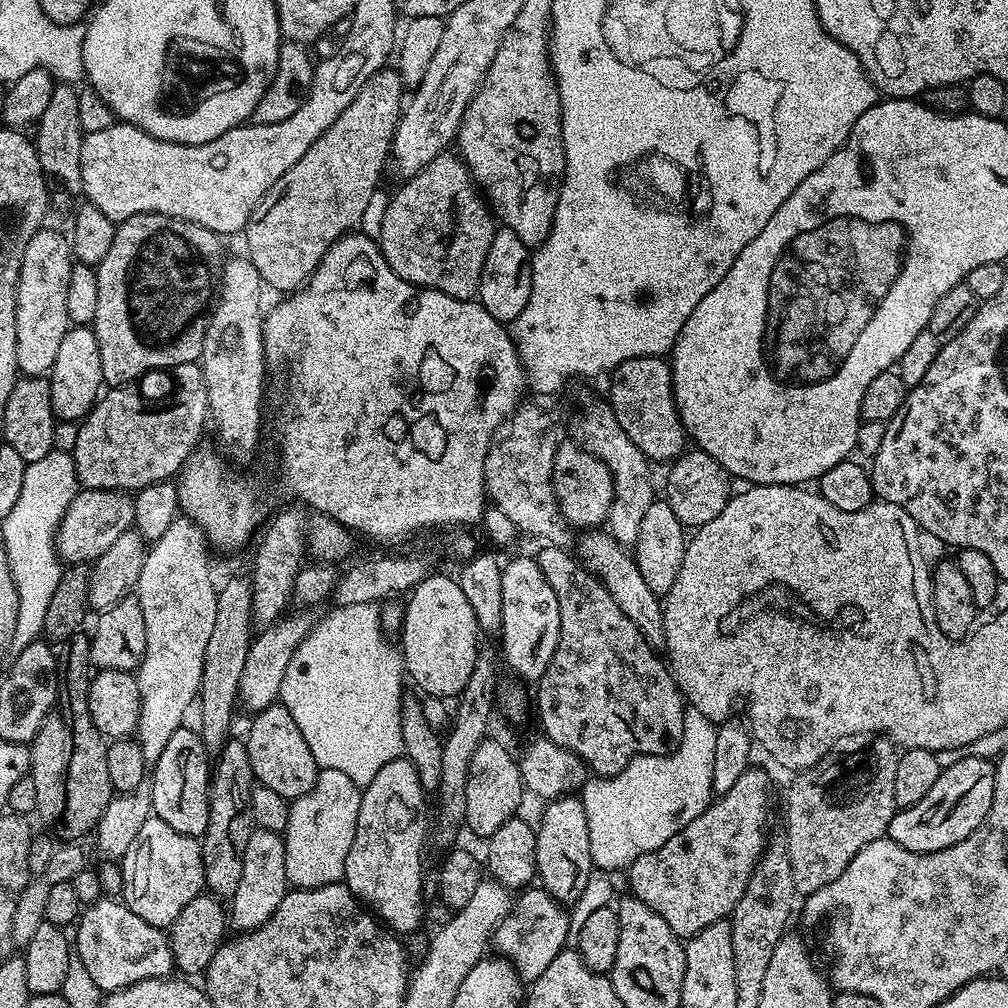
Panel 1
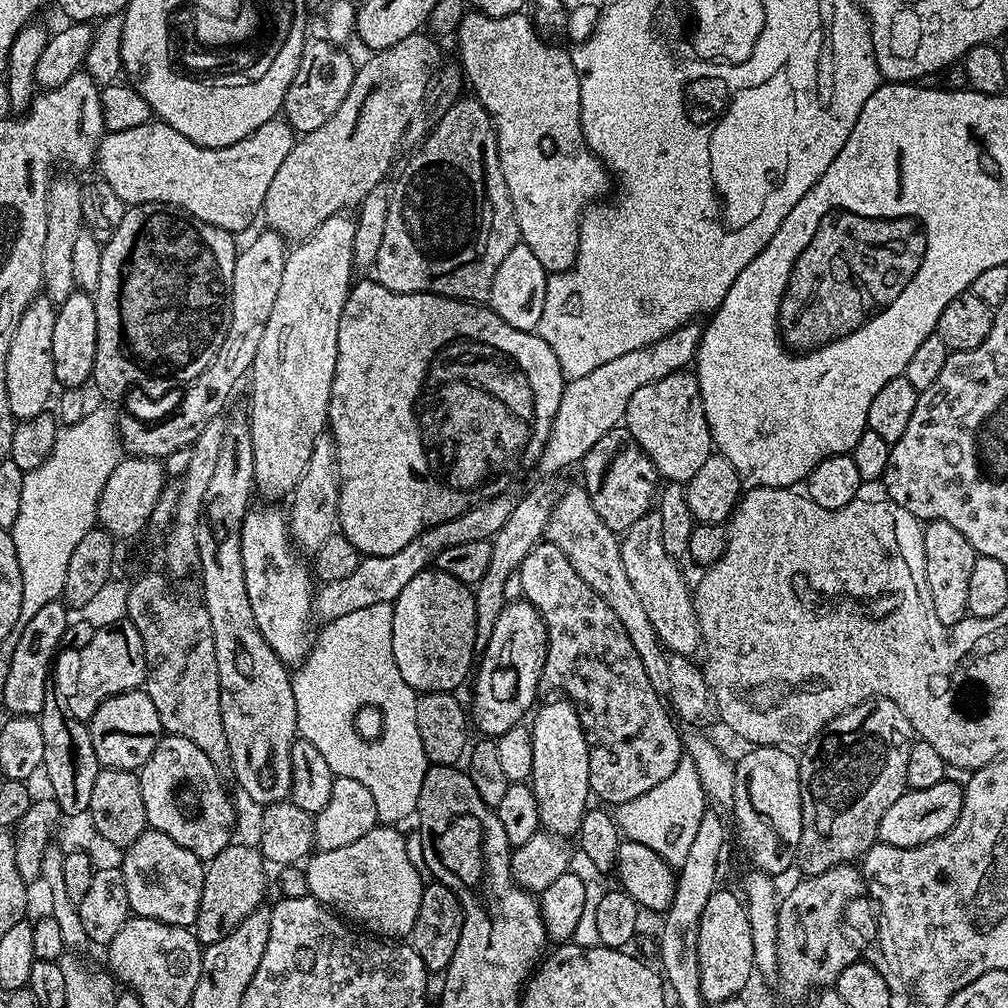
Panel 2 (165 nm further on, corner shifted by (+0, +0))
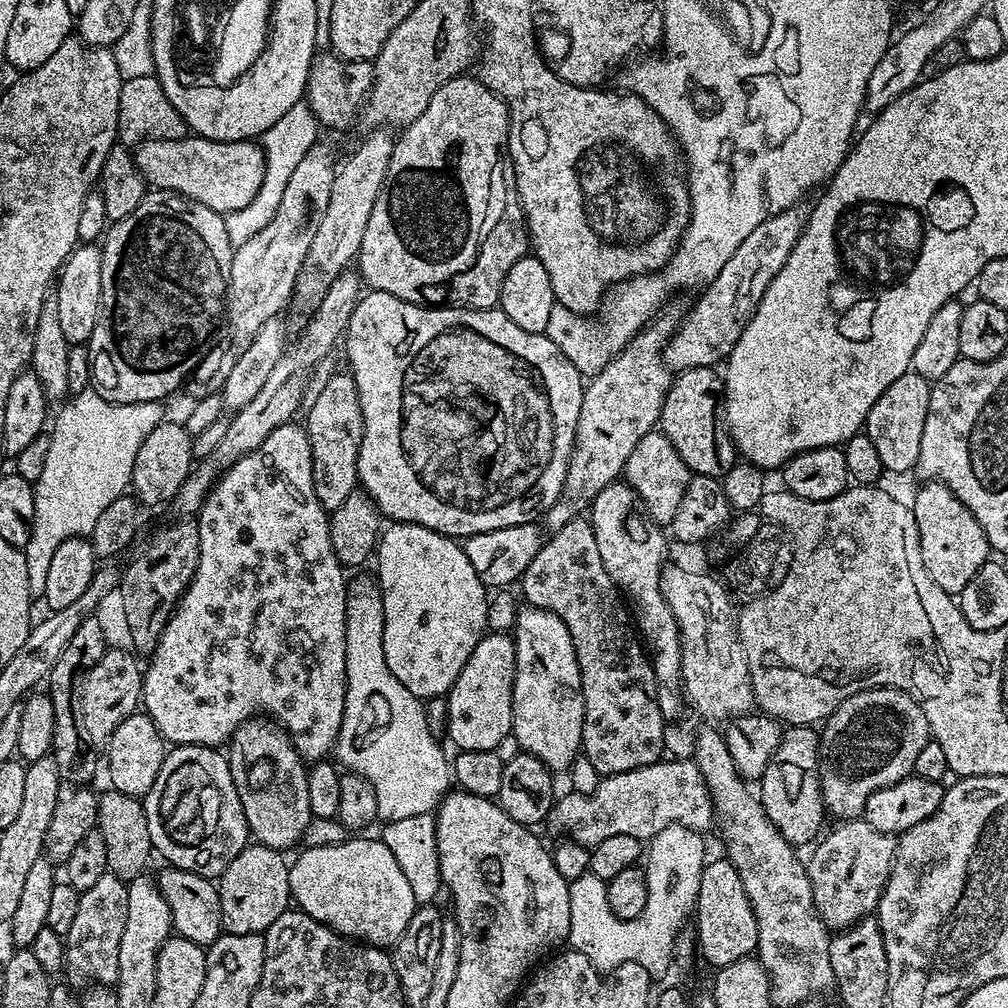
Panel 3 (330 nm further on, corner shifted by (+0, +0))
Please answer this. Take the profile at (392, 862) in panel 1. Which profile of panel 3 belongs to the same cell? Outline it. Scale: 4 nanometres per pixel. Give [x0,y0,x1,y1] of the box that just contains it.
[288,838,418,950]

